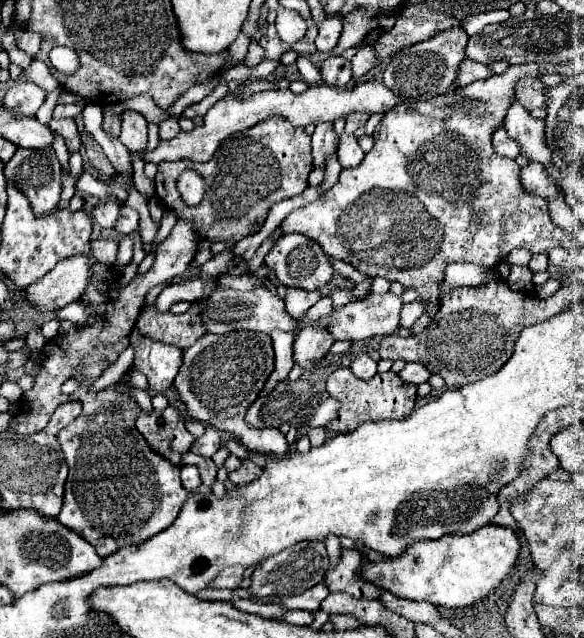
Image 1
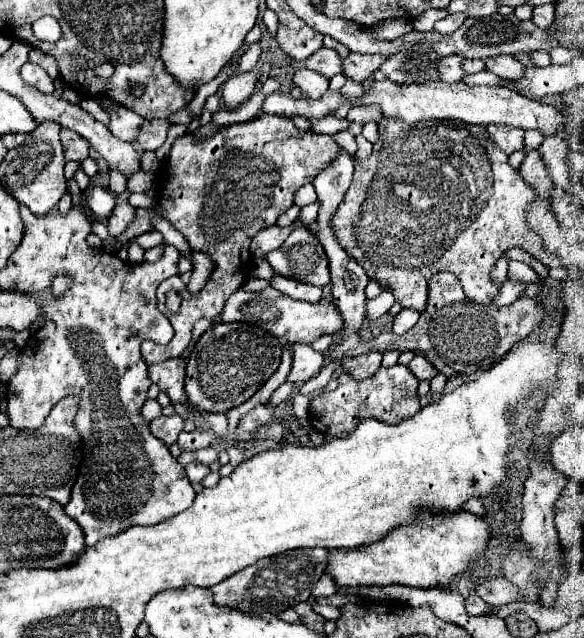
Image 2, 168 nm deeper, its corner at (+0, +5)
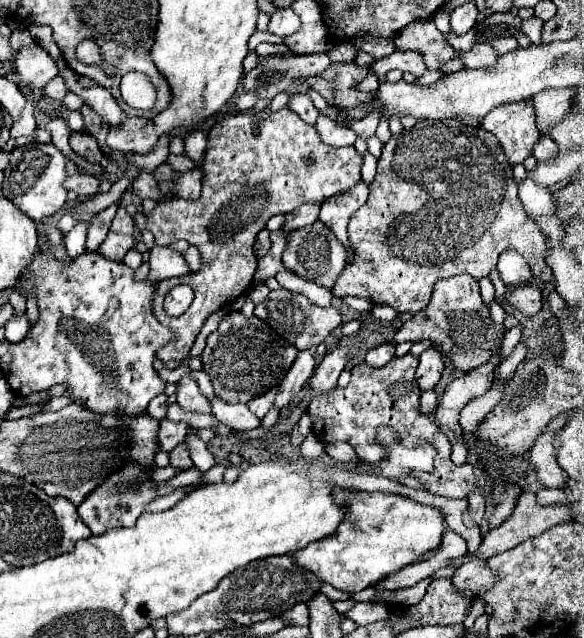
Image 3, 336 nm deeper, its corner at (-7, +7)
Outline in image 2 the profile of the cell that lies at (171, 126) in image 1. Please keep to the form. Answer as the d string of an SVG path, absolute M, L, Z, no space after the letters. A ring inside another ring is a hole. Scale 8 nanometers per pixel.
M152 119L152 121L144 121L140 127L140 135L136 137L134 147L144 153L144 151L156 151L168 135L170 123L166 119Z

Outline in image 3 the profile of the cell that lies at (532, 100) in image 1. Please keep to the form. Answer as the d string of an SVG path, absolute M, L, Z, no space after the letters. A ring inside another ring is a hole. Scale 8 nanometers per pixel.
M475 43L469 51L459 53L459 57L465 63L465 67L479 69L479 67L491 67L491 65L495 65L497 53L495 53L495 49L489 43Z

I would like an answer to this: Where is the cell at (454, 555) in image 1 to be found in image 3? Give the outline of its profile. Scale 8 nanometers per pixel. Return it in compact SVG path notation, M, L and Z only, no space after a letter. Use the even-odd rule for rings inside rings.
M337 489L333 499L339 507L347 509L337 531L325 539L313 541L291 557L295 565L311 571L323 583L329 583L339 591L347 591L351 595L363 591L441 545L445 521L441 511L435 507L415 503L409 497L395 493L347 493Z

